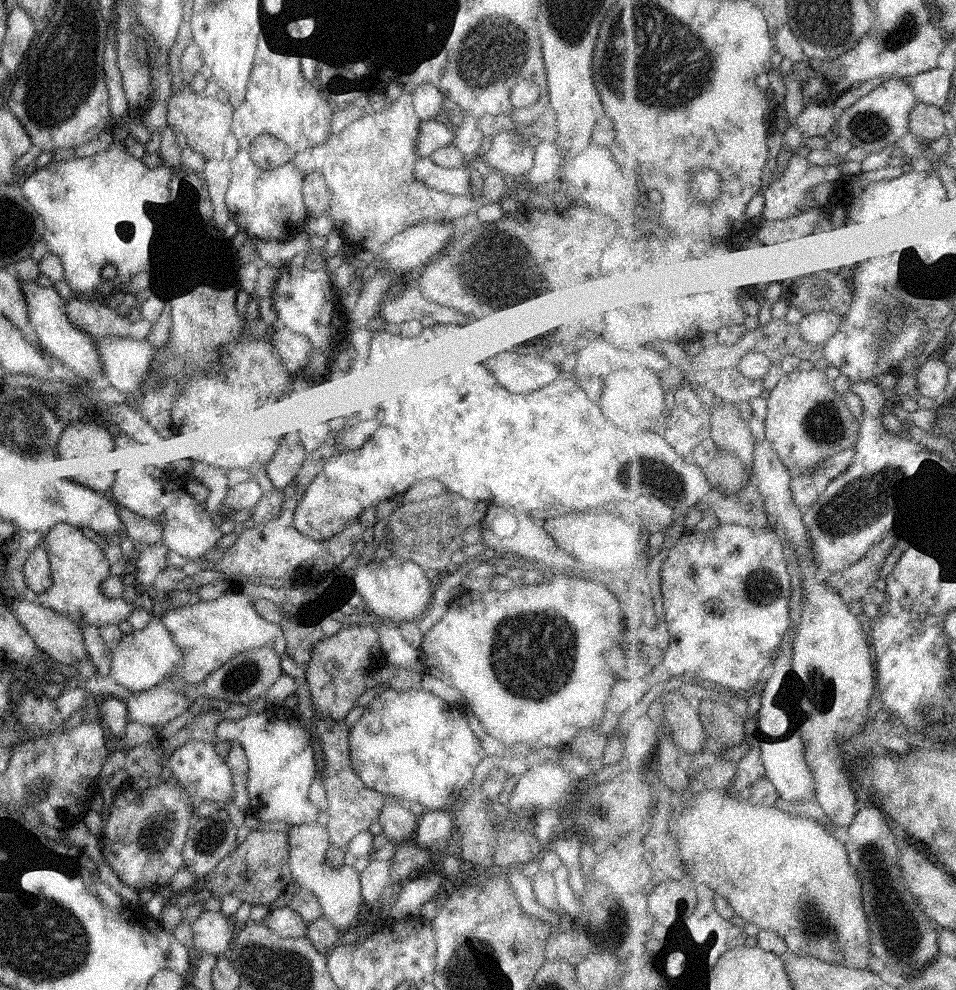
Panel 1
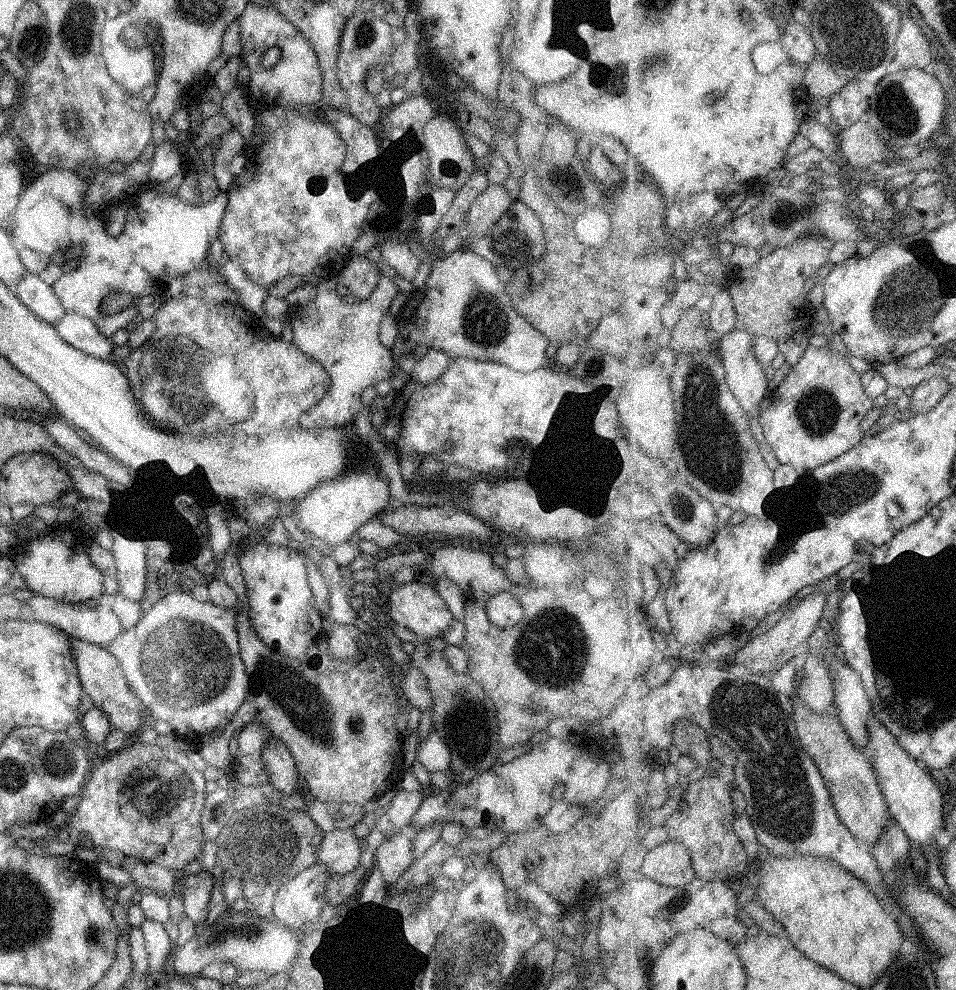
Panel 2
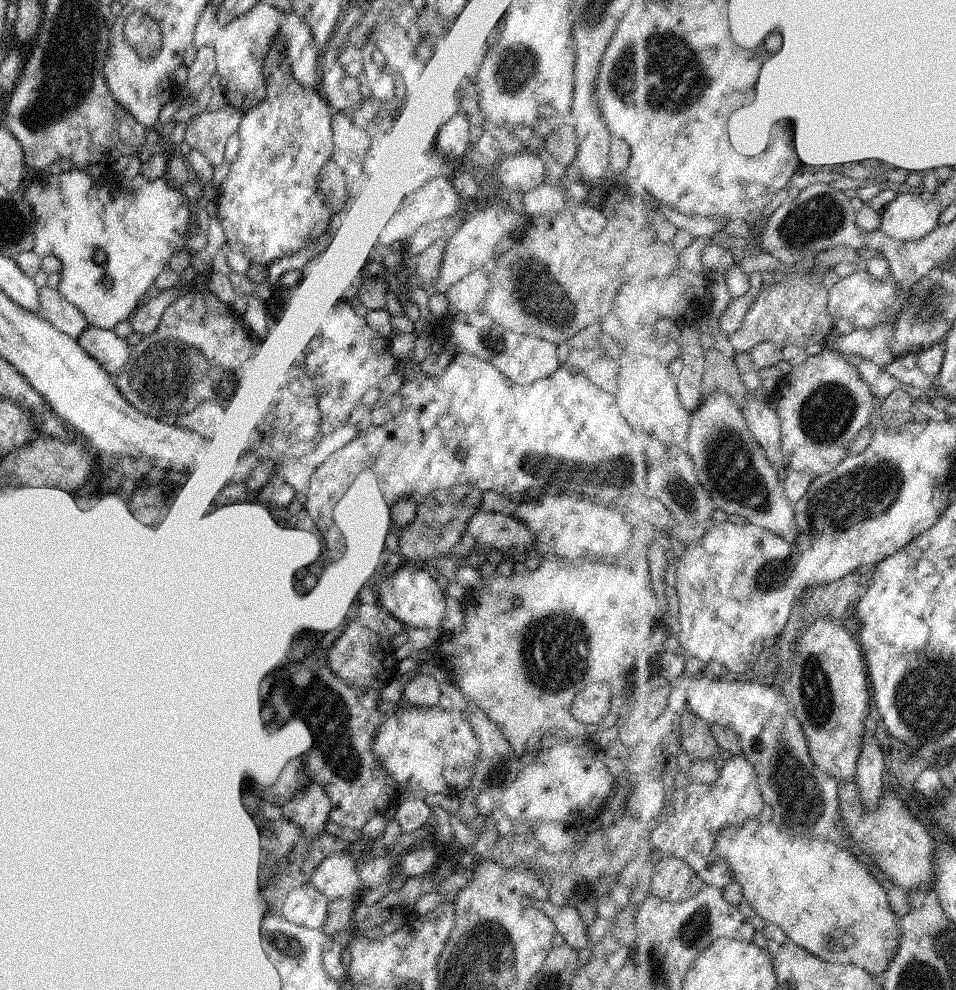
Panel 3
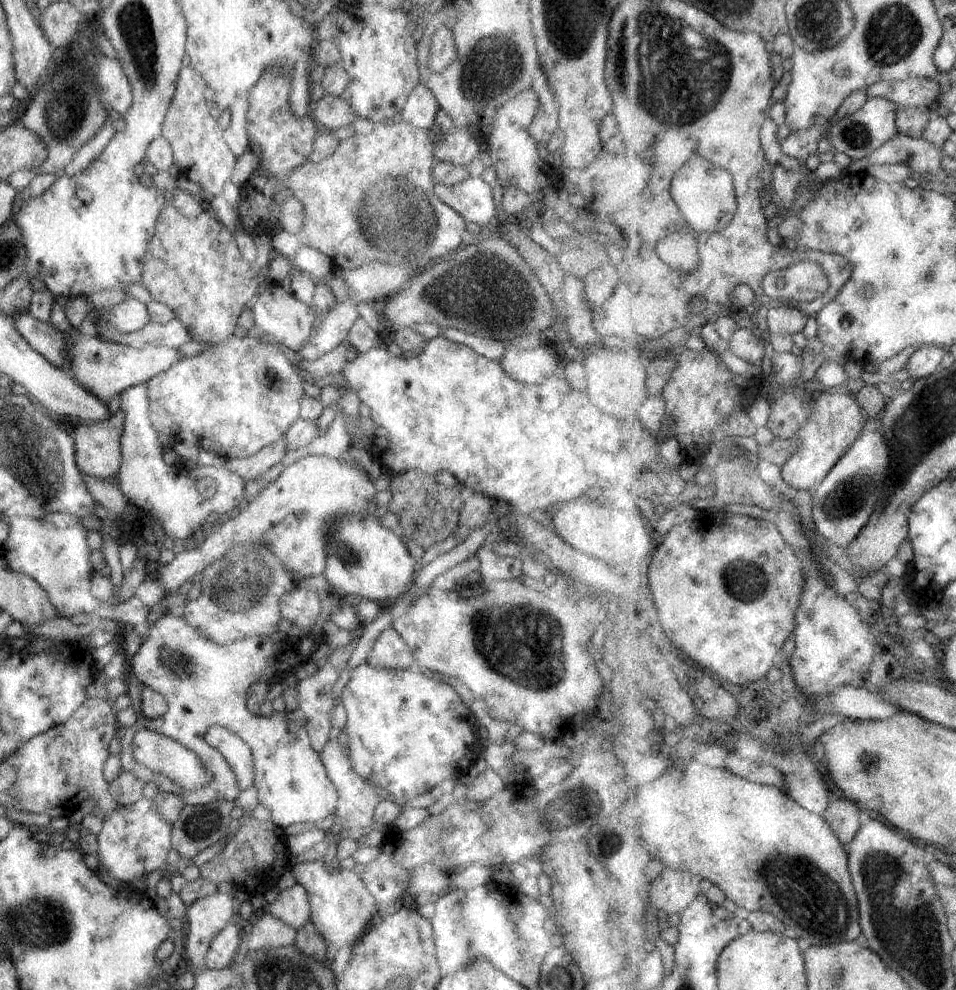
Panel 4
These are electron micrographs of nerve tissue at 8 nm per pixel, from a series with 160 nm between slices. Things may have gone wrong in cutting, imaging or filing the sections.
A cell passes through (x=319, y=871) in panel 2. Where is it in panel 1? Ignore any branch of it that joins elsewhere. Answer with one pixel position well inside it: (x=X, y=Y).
(x=282, y=921)

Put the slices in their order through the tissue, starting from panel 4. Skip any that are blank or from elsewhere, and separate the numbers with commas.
4, 1, 3, 2

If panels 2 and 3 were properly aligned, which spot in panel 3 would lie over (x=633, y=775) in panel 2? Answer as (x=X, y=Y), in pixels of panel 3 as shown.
(x=644, y=782)

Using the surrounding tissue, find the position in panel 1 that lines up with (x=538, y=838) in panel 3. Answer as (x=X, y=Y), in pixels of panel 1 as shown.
(x=531, y=845)

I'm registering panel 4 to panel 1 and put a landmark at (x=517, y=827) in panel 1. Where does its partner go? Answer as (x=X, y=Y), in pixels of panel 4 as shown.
(x=513, y=813)

